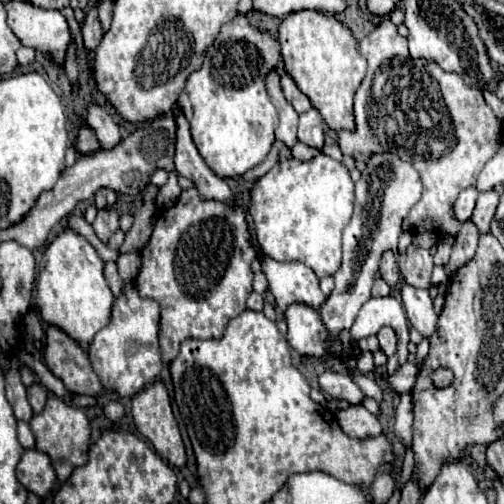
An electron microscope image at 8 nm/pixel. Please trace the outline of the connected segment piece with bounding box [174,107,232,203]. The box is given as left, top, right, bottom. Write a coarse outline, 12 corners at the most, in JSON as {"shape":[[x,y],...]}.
{"shape":[[176,107],[176,173],[204,199],[232,201],[232,191],[200,157],[190,123]]}

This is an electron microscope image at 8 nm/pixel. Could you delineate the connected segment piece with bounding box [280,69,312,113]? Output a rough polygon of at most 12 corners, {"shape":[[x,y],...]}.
{"shape":[[280,69],[280,85],[286,101],[296,113],[312,107],[294,79]]}

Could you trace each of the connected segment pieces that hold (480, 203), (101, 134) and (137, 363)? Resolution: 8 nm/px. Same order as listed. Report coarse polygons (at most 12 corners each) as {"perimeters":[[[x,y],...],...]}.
{"perimeters":[[[496,191],[480,193],[472,223],[484,235],[498,207]],[[98,105],[88,107],[88,125],[102,149],[120,145],[120,129]],[[126,283],[88,347],[100,383],[134,397],[164,369],[160,303]]]}

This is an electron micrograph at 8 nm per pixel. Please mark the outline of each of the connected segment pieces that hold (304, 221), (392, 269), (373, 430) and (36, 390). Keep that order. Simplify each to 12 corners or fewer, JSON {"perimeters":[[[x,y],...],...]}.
{"perimeters":[[[318,155],[276,163],[252,187],[258,247],[340,269],[354,183]],[[392,251],[380,261],[380,275],[390,287],[396,287],[400,269]],[[364,405],[336,411],[348,437],[370,439],[384,433]],[[44,385],[28,387],[28,401],[34,413],[44,409],[48,391]]]}

